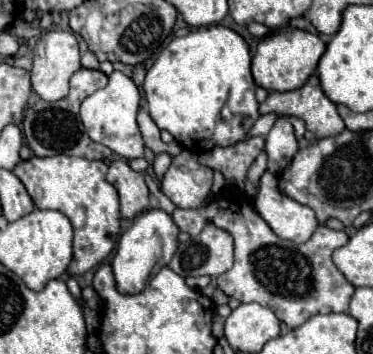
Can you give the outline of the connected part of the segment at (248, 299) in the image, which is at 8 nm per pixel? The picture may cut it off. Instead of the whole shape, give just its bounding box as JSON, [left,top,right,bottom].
[172,187,354,329]

